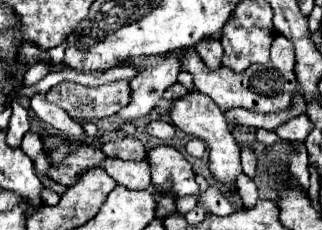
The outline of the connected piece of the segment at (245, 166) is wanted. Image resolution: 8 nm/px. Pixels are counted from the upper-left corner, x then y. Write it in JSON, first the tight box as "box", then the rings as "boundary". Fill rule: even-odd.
{"box":[242,148,256,178],"boundary":[[[244,148],[242,150],[242,172],[248,176],[248,178],[254,178],[256,174],[256,156],[252,150]]]}

